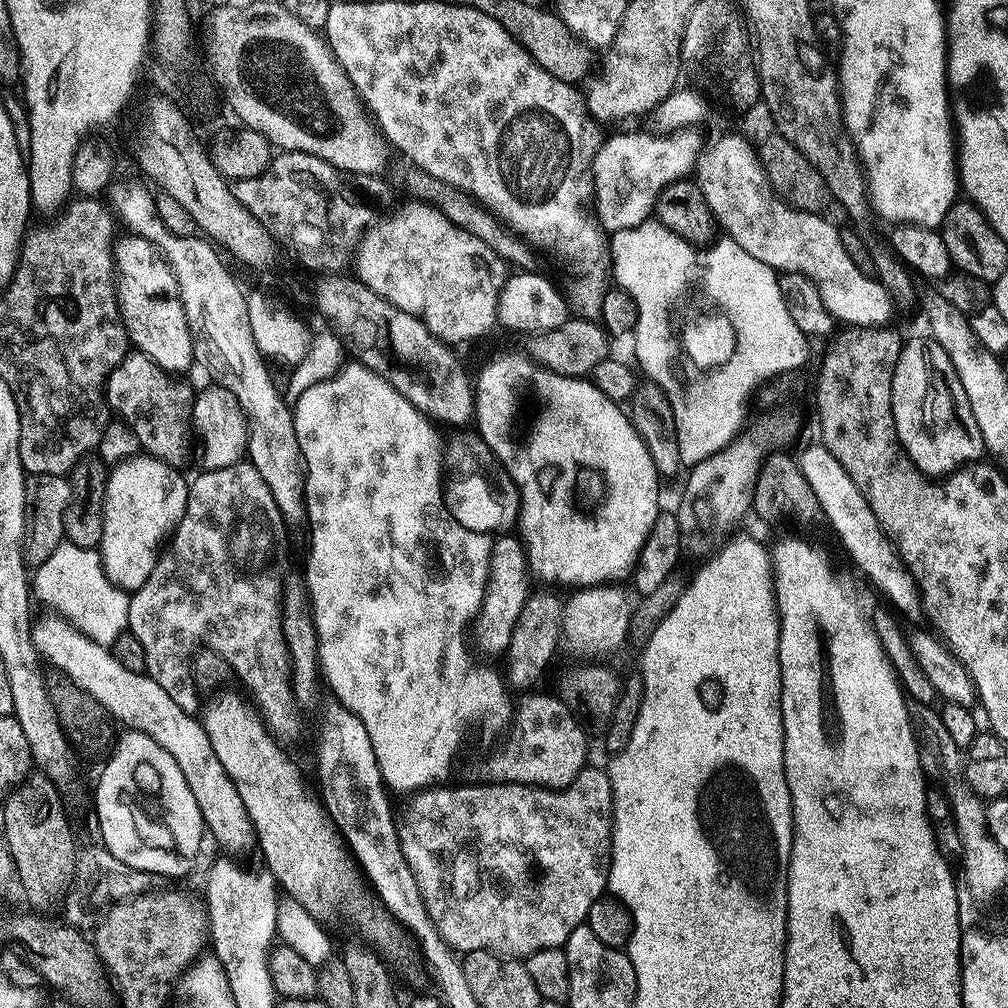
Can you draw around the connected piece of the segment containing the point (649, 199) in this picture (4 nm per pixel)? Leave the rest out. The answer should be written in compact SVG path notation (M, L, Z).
M685 129L667 135L622 132L601 143L592 160L592 176L594 211L603 230L611 234L632 229L653 215L662 189L683 179L695 167L700 145L694 132Z

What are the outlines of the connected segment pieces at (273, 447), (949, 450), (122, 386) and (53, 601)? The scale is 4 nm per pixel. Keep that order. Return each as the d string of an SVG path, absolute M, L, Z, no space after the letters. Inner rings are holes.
M128 188L125 192L120 192L116 196L116 208L115 211L118 213L120 211L120 216L124 219L124 224L129 233L133 236L138 236L142 238L146 238L147 241L152 243L157 247L157 249L161 252L161 255L164 259L171 265L172 272L175 274L176 281L179 284L179 292L180 292L180 301L183 302L184 313L187 316L187 324L188 328L192 331L192 336L195 342L193 343L193 359L200 363L206 360L213 371L212 374L215 378L213 380L219 387L228 389L236 398L238 398L238 402L240 404L240 408L243 410L245 417L248 419L248 451L246 453L247 459L249 463L255 466L255 469L258 470L260 475L262 475L262 480L266 482L267 486L270 488L271 494L274 495L275 504L278 506L280 513L283 514L284 523L287 527L292 528L292 526L301 526L307 521L307 512L305 510L305 498L304 498L304 460L301 454L301 447L298 446L298 438L296 433L294 433L294 424L293 424L293 416L292 416L292 408L285 403L283 395L279 390L279 387L276 388L271 376L270 372L265 363L264 355L259 350L256 342L254 342L254 335L252 334L252 329L250 327L250 319L248 317L248 306L247 306L247 295L244 290L241 290L239 284L236 282L235 278L232 276L231 272L228 270L227 266L224 264L223 260L220 258L220 253L217 250L217 247L211 242L208 241L205 237L196 235L196 236L182 236L178 234L179 232L174 231L171 228L167 228L162 222L162 218L158 218L158 214L156 213L156 197L150 191L147 192L144 188Z
M931 335L912 336L903 341L900 345L898 362L894 366L894 378L892 379L892 413L894 414L894 426L896 427L896 437L900 440L900 447L905 456L912 460L912 464L919 472L923 472L929 478L944 478L956 471L957 468L963 468L969 462L976 462L985 455L986 447L984 445L984 434L978 430L978 422L974 422L974 414L970 414L970 402L966 402L966 390L962 390L962 382L958 382L958 374L942 346L933 340Z
M139 350L129 351L124 361L117 366L108 376L106 385L106 399L108 407L113 413L116 412L121 421L128 425L131 432L138 436L141 449L147 455L154 456L158 460L176 466L181 462L180 447L188 440L188 428L190 432L190 421L192 419L192 402L194 399L193 389L188 389L183 384L183 379L173 378L163 368L159 368L149 356Z
M61 542L46 558L46 562L35 565L30 588L45 604L45 609L59 614L70 621L86 638L105 646L111 646L128 627L129 593L112 584L104 573L104 563L95 548L83 548Z

